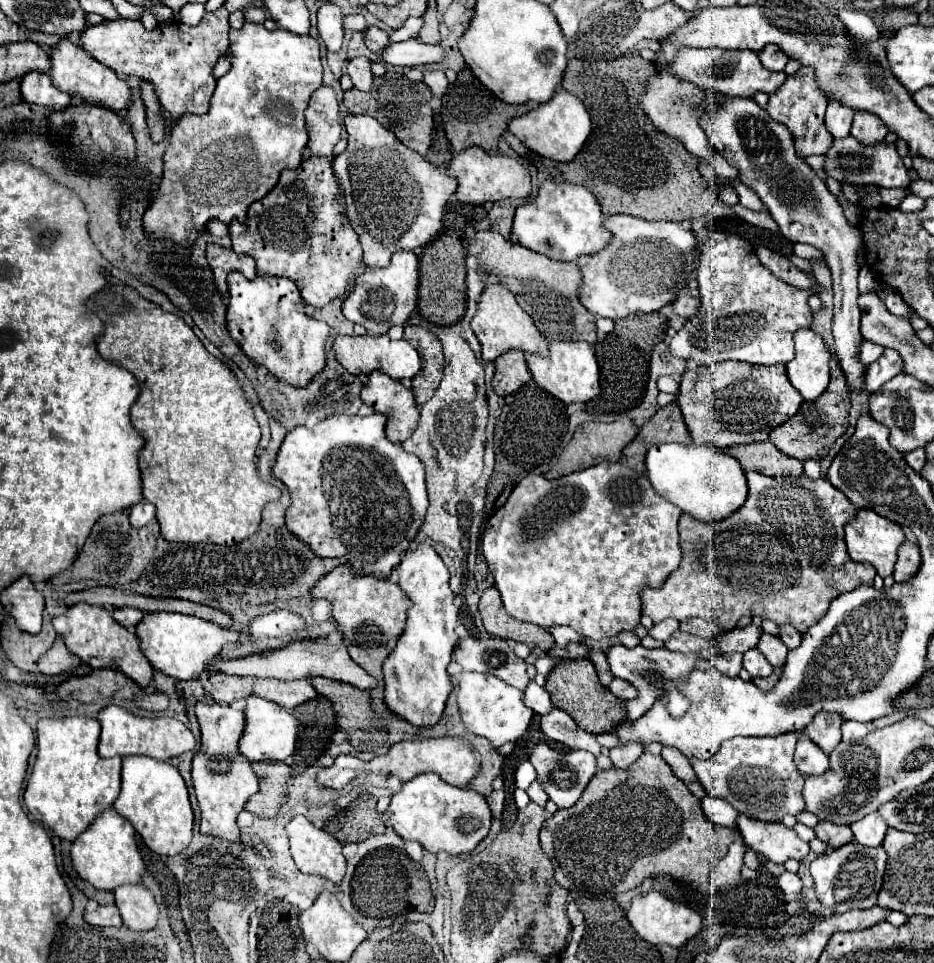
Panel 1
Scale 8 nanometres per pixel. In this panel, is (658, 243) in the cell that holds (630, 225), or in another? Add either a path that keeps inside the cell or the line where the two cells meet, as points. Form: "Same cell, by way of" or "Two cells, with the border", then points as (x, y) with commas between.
Same cell, by way of (647, 232)

